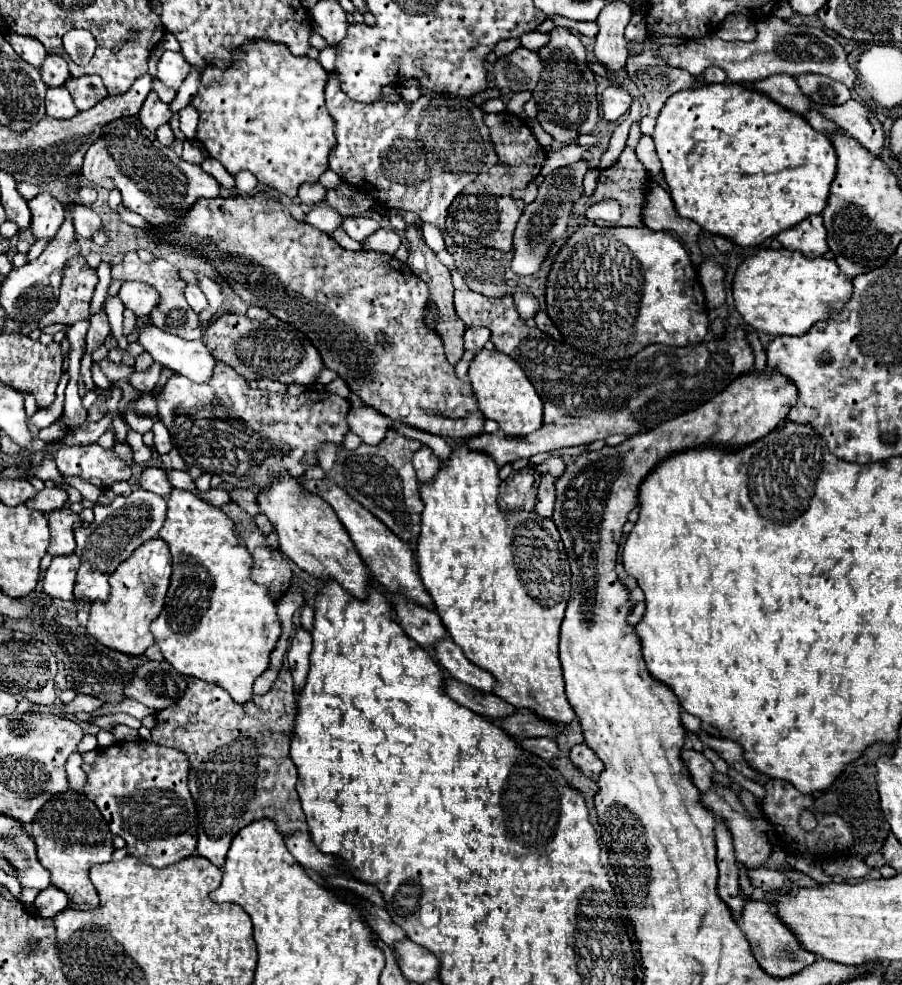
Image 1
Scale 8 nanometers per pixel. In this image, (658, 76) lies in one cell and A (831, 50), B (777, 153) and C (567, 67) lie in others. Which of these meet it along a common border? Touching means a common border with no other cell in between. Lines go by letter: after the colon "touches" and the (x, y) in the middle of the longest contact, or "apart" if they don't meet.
A: touches (670, 66)
B: touches (665, 103)
C: apart

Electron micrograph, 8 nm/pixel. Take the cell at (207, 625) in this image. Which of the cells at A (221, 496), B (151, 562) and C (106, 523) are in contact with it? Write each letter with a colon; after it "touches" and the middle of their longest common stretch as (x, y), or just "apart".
A: touches (206, 502)
B: touches (167, 589)
C: touches (164, 518)

